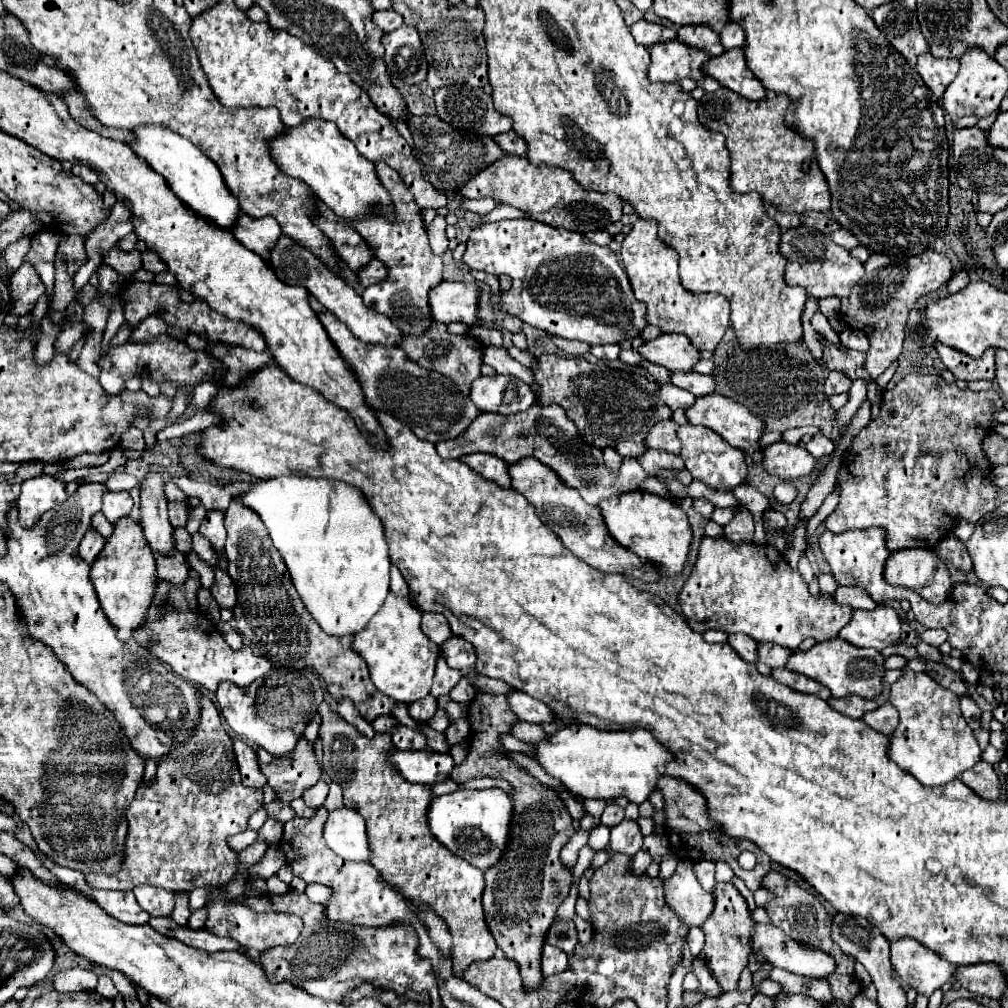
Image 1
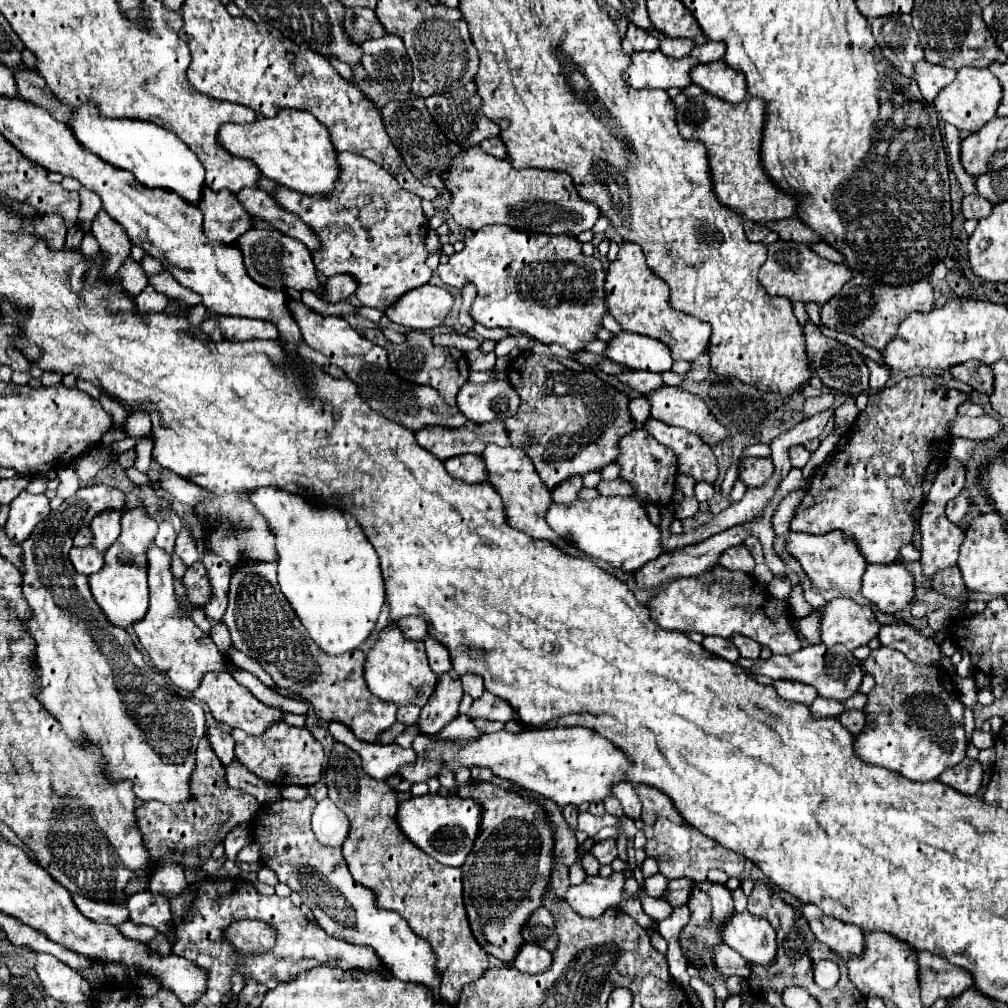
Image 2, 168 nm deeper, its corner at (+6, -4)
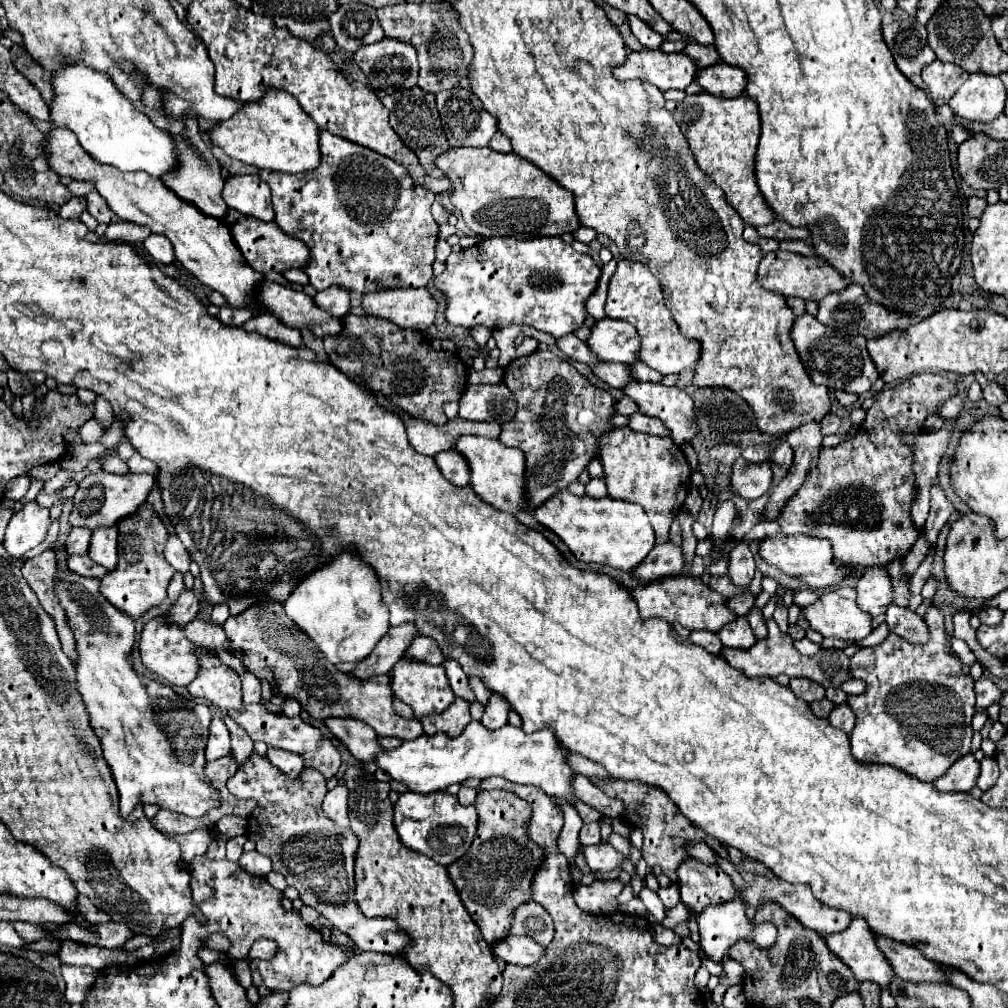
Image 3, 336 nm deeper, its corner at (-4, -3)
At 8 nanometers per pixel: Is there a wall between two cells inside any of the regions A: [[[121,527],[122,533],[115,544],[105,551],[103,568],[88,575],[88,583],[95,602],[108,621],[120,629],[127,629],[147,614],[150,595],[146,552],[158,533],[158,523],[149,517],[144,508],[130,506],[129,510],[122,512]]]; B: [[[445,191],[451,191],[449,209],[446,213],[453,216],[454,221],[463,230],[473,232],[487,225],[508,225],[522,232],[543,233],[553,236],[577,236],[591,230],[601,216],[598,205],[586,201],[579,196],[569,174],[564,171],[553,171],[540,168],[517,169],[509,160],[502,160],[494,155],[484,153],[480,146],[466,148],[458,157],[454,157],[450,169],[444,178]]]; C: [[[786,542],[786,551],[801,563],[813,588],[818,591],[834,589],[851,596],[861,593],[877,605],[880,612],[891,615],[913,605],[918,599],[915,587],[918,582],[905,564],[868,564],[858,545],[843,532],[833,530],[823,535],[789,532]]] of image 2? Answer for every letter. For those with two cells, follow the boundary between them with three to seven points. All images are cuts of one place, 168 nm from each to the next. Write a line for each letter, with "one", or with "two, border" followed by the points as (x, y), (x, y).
A: one
B: one
C: two, border (868, 564), (861, 577), (861, 592)

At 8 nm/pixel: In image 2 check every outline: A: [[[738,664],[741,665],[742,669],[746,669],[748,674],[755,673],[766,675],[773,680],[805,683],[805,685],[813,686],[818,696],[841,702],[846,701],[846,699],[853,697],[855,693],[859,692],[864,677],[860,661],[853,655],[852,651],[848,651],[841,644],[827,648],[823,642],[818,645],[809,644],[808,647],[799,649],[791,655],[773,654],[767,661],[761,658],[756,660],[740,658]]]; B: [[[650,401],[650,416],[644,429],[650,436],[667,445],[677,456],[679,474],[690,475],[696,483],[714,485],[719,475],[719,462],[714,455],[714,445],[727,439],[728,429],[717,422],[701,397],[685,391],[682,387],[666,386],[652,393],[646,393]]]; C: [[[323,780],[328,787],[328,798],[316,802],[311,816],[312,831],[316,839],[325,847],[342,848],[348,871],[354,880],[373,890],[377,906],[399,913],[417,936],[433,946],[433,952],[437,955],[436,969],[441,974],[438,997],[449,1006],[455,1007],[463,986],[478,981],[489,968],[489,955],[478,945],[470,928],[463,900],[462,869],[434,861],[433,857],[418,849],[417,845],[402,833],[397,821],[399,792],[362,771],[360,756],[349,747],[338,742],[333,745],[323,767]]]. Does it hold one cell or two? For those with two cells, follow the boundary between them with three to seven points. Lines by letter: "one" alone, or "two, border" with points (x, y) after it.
A: one
B: two, border (649, 417), (657, 418), (667, 424), (684, 427), (713, 446)
C: two, border (328, 798), (344, 813), (349, 821), (348, 835), (342, 843), (342, 847)

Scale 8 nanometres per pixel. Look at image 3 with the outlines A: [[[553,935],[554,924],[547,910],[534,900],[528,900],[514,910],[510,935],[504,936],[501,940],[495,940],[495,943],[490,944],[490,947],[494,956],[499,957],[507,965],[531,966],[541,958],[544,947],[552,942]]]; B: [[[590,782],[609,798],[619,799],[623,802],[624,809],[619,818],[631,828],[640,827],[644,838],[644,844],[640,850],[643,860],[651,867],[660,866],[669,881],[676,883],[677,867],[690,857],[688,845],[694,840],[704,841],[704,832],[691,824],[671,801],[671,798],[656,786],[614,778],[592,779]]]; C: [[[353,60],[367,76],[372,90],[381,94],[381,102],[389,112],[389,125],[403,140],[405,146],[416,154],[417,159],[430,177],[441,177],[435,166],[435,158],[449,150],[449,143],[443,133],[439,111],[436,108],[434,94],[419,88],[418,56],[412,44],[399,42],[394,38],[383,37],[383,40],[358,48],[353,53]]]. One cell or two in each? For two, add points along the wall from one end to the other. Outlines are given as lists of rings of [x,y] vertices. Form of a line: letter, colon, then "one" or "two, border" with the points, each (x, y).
A: two, border (510, 935), (527, 934), (543, 947)
B: one
C: two, border (417, 86), (399, 90), (381, 94)

